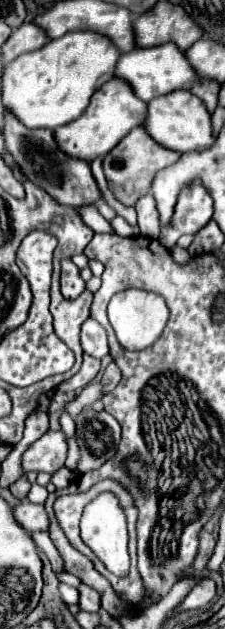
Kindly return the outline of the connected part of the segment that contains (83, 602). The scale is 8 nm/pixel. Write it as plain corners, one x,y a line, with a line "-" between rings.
80,585
80,599
78,599
78,607
82,611
90,611
90,613
98,613
100,611
100,595
98,591
94,591
88,585

